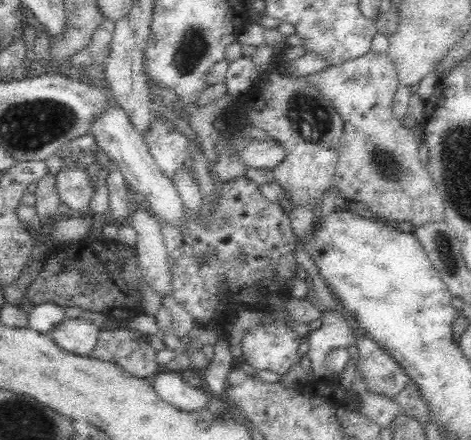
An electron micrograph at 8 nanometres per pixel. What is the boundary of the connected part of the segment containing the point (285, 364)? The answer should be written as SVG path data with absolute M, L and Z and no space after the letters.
M271 322L251 328L244 336L241 344L241 361L250 364L257 370L269 370L278 374L286 374L288 369L298 363L298 345L302 338L282 322Z

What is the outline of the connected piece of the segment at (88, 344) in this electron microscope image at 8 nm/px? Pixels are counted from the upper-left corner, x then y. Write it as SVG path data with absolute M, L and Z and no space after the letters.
M66 318L46 336L52 338L62 350L78 356L89 356L98 344L101 329L84 319Z

